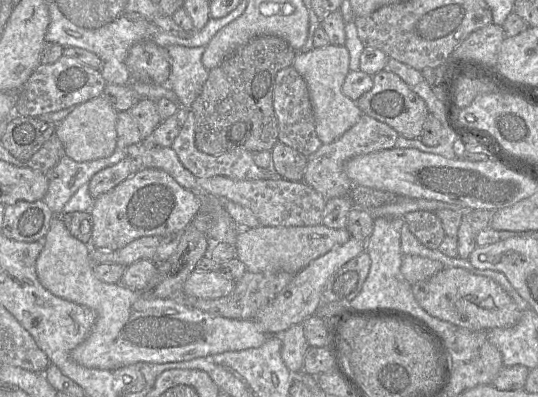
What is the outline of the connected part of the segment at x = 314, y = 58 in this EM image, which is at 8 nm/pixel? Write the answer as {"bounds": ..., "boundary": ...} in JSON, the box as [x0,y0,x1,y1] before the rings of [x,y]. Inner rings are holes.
{"bounds":[292,44,363,144],"boundary":[[[328,44],[313,48],[307,53],[297,52],[292,67],[303,77],[308,90],[314,113],[317,137],[322,144],[338,140],[348,129],[355,125],[363,114],[356,102],[346,97],[341,90],[349,70],[350,55],[343,45]]]}

